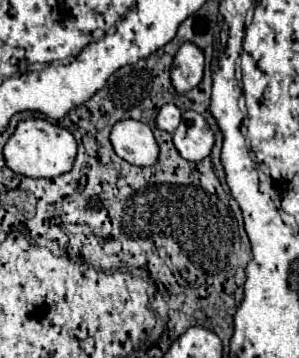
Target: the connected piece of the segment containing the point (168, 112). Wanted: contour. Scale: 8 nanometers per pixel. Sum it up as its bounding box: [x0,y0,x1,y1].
[157,103,181,133]

